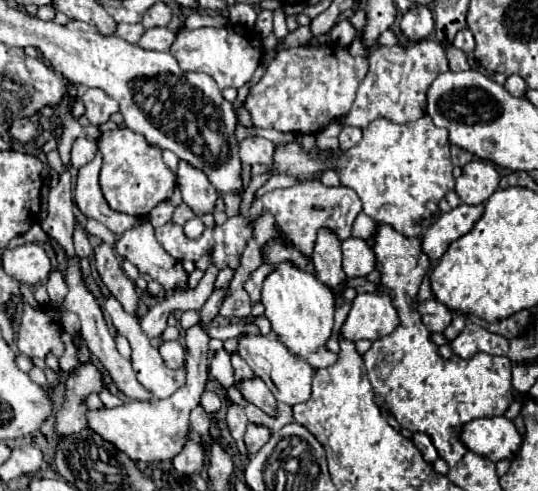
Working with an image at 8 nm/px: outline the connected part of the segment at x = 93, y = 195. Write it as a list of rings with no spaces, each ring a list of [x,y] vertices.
[[[98,149],[95,153],[95,159],[79,169],[79,175],[77,175],[77,187],[75,187],[75,203],[77,203],[77,207],[81,209],[81,213],[83,213],[85,217],[91,217],[91,219],[101,221],[101,223],[103,223],[109,231],[113,231],[113,233],[121,233],[121,231],[125,231],[125,229],[135,227],[137,219],[131,217],[131,215],[125,215],[125,213],[113,211],[113,209],[109,207],[109,203],[105,201],[105,197],[103,197],[103,193],[101,193],[101,185],[99,184],[101,166],[102,155]]]

